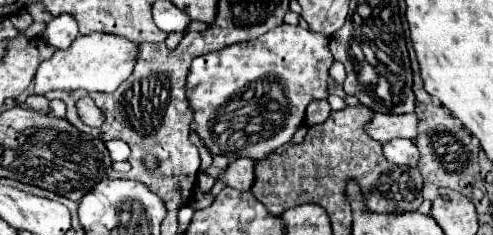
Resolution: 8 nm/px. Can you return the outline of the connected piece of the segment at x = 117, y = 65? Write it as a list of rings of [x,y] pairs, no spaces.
[[[89,33],[75,39],[65,51],[55,51],[51,59],[43,61],[35,75],[35,93],[47,93],[49,89],[85,89],[85,91],[115,91],[125,81],[137,61],[139,45],[127,37],[113,33]]]

